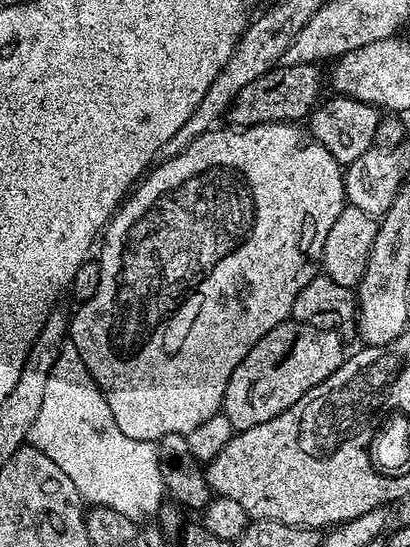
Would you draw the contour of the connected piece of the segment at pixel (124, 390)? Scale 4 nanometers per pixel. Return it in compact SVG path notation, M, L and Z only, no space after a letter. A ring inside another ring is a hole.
M286 121L220 128L209 129L208 132L198 135L194 143L187 145L178 155L161 160L131 190L130 196L116 210L102 233L98 254L101 282L97 294L81 304L76 309L77 313L73 312L70 317L70 340L74 343L78 355L82 355L86 371L90 371L94 383L102 391L110 407L110 415L114 415L114 423L118 423L122 435L130 435L130 439L159 443L166 435L187 435L194 431L194 427L198 427L198 423L206 423L210 415L221 412L226 383L230 383L234 367L238 367L238 363L246 359L258 339L262 339L270 331L274 331L274 327L291 318L298 291L302 291L302 287L306 287L306 283L310 283L310 279L314 279L321 272L326 235L330 235L334 219L342 215L346 204L344 169L336 162L334 155L330 155L330 151L322 147L322 143L312 138L307 128Z

